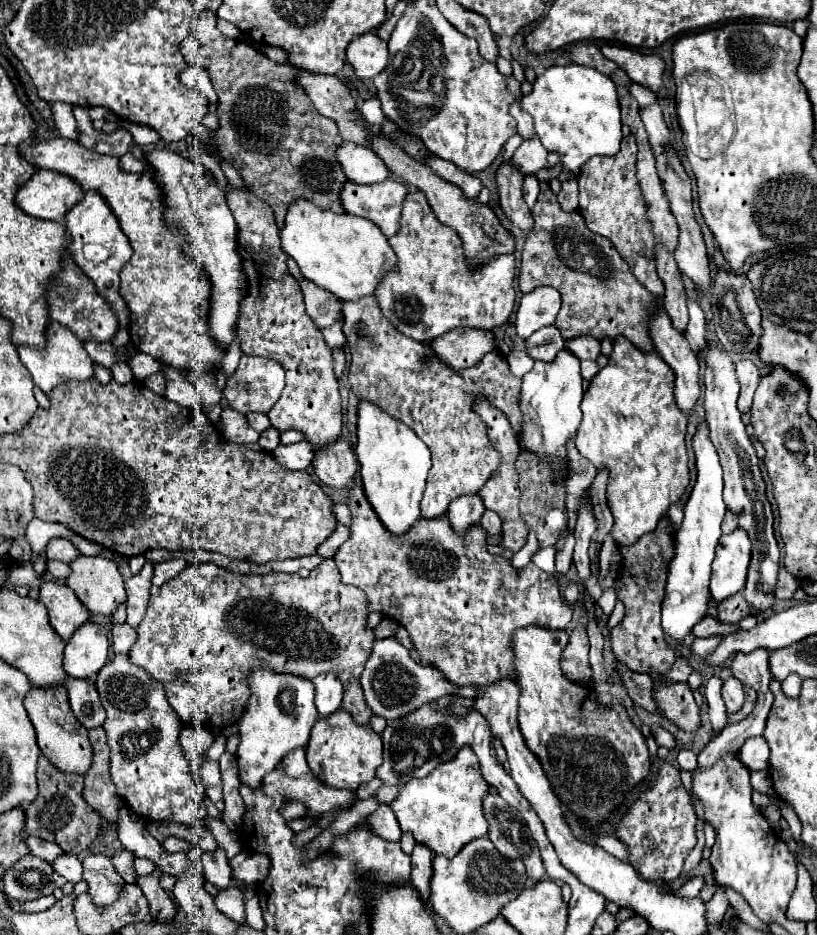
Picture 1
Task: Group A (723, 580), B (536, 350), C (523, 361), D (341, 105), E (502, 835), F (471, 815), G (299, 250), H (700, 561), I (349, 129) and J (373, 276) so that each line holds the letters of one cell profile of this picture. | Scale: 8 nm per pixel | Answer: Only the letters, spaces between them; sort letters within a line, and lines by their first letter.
A
B
C
D I
E
F
G J
H

